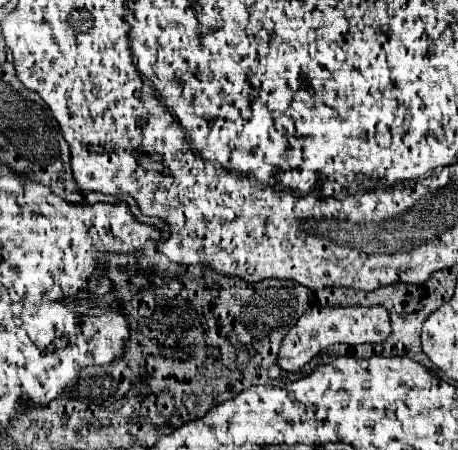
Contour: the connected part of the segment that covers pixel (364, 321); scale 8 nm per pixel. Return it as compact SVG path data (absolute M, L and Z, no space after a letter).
M313 306L309 308L309 312L305 312L305 316L301 316L301 320L297 320L297 324L289 330L289 336L285 336L281 348L279 348L279 356L277 356L277 366L285 372L299 372L305 364L309 364L309 360L313 356L317 356L319 352L323 352L325 348L333 346L333 344L349 344L349 346L357 346L357 344L375 344L375 342L383 342L387 336L391 334L391 320L389 320L389 312L381 306L371 306L371 308L319 308Z

